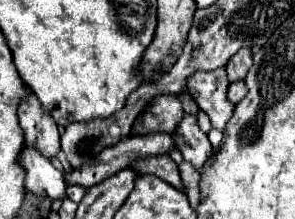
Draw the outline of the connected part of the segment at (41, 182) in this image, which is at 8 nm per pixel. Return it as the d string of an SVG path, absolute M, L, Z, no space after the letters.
M25 143L21 153L21 169L25 171L25 189L35 195L47 195L51 199L65 197L65 181L51 161Z

